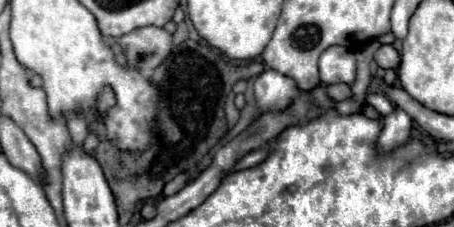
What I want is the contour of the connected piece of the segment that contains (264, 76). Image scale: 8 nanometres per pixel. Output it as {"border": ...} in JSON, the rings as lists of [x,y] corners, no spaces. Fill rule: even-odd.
{"border":[[[264,70],[254,82],[256,102],[264,112],[288,108],[290,102],[300,94],[296,82],[274,70]]]}

